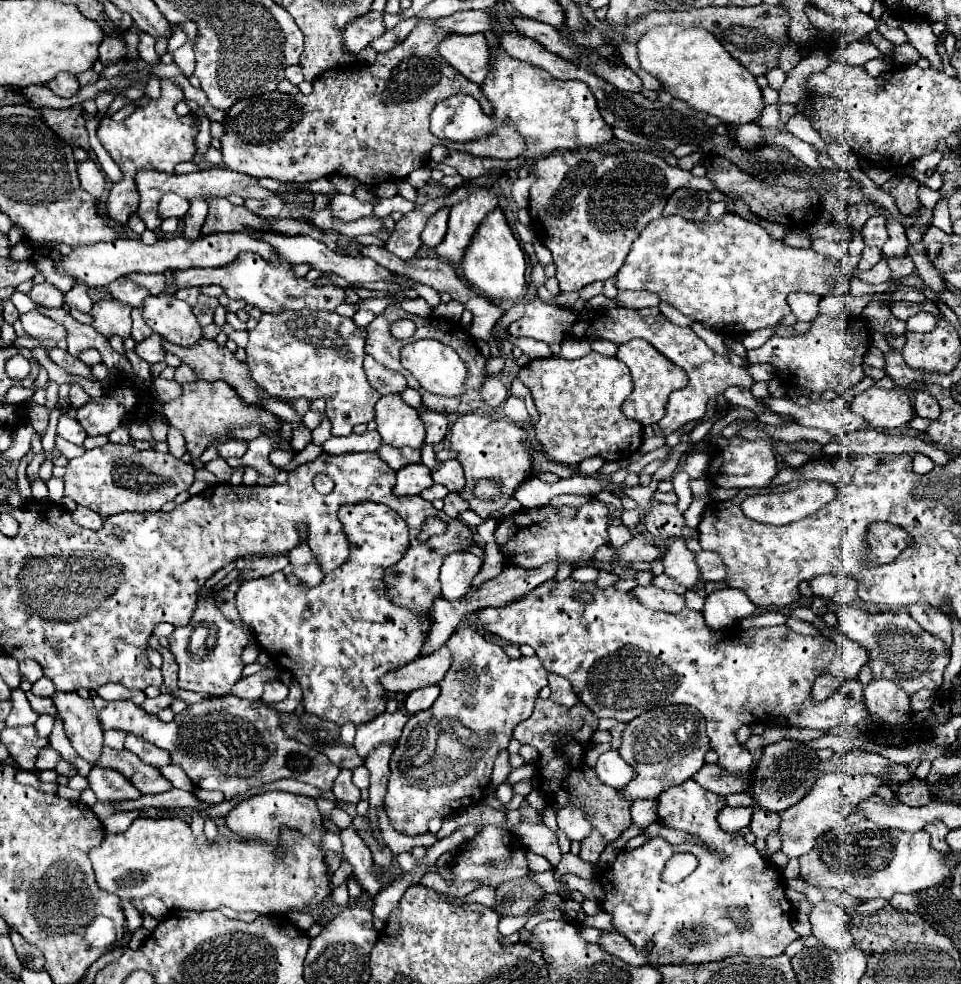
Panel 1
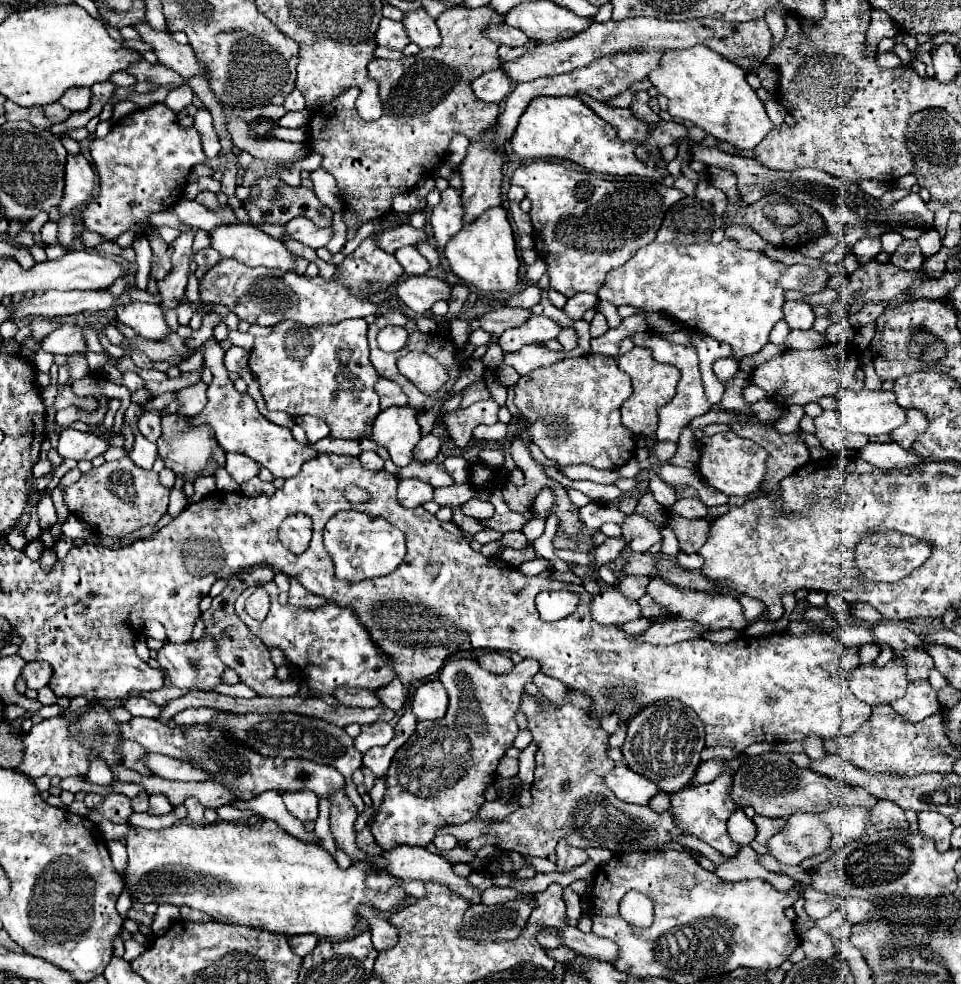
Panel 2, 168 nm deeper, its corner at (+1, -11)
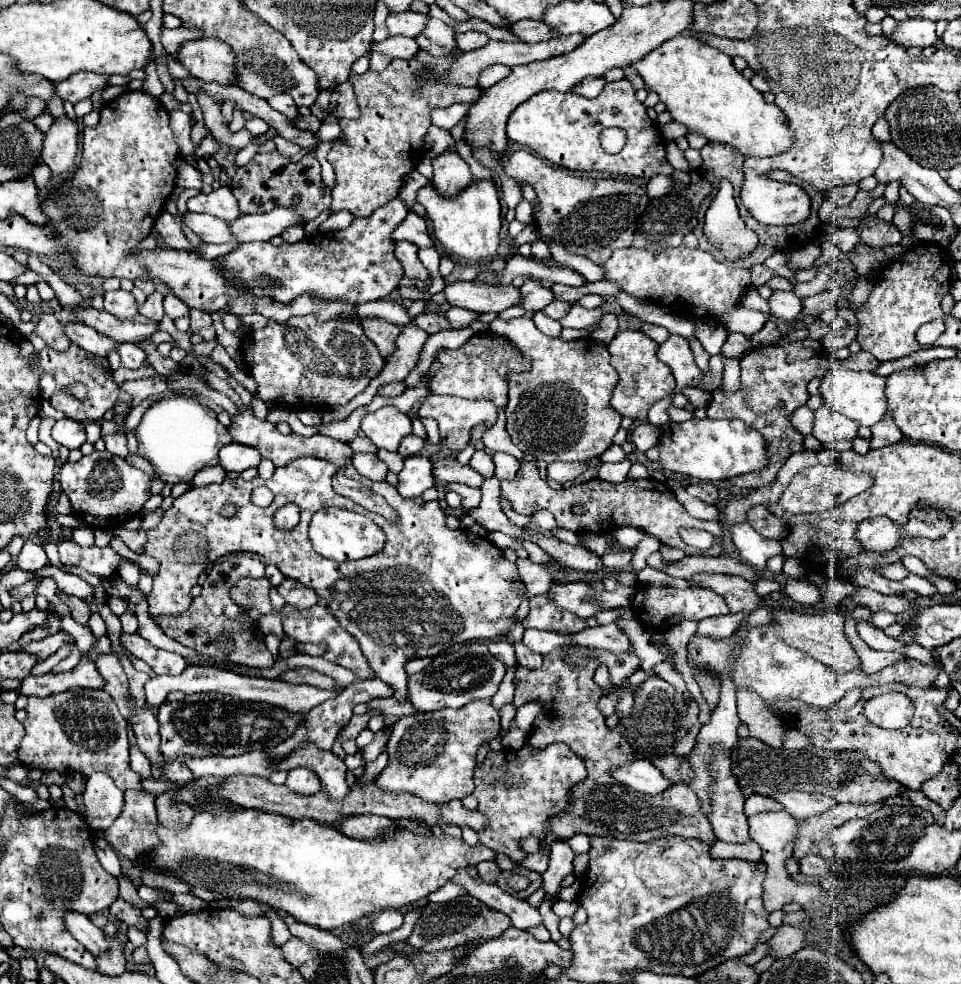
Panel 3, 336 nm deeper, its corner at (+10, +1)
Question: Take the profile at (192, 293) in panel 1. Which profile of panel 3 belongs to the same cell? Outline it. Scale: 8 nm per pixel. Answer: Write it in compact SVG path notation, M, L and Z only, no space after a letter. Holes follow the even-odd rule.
M168 294L168 296L164 298L164 312L166 312L172 320L176 320L176 318L180 318L180 316L188 316L188 306L186 306L180 298L176 298L174 294Z

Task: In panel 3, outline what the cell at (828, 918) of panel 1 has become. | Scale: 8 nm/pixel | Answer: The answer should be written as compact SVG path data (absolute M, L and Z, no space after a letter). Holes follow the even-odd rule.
M782 924L776 932L776 936L770 940L772 946L772 956L782 958L798 952L806 944L806 932L788 924Z

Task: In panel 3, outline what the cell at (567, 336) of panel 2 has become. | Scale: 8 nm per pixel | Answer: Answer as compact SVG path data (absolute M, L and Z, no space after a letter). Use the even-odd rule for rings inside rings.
M574 304L570 308L570 312L560 320L562 328L588 328L592 324L598 324L600 318L602 318L602 308L594 308L594 310L588 310L588 308L582 308L580 304Z

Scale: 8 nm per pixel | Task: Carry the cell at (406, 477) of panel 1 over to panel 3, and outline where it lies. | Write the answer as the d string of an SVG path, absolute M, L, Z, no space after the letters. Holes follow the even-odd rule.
M410 456L404 460L404 468L398 474L398 492L404 498L422 496L424 490L434 486L432 464L426 456Z

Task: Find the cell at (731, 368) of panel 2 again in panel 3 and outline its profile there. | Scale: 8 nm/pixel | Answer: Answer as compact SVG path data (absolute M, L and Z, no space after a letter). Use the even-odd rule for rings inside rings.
M710 320L696 322L696 338L700 340L700 344L710 356L720 354L720 348L726 342L726 336L728 332L718 322L710 322Z

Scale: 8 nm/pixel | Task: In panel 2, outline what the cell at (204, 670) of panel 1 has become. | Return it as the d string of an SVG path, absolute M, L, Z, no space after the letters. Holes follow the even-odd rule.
M205 636L187 644L165 642L157 652L157 662L177 688L213 690L221 684L221 674L227 668L217 658L215 642Z

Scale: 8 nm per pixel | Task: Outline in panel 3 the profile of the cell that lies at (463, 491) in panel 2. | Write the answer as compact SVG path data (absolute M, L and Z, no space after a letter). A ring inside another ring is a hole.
M450 482L444 486L444 492L456 492L462 496L463 508L470 509L478 506L481 500L481 490L464 484Z

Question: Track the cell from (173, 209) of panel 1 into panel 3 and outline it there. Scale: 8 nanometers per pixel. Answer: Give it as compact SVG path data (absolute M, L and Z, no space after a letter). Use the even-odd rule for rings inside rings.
M220 186L218 190L212 190L210 194L200 192L198 196L190 198L186 206L190 212L206 212L222 220L236 220L240 216L238 202L234 200L234 194L226 186Z

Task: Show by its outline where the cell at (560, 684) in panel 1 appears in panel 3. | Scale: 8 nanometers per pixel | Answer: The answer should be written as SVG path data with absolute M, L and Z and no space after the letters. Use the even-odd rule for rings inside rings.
M522 642L514 644L514 648L516 648L516 658L518 658L518 664L520 664L520 666L526 666L526 668L530 668L530 670L542 668L542 656L540 656L540 654L530 652Z

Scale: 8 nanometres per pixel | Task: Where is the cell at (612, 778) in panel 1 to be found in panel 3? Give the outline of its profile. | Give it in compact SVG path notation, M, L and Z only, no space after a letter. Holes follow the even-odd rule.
M642 758L620 764L610 774L620 784L626 784L642 794L658 794L670 788L670 782L662 776L662 772L650 760L642 760Z

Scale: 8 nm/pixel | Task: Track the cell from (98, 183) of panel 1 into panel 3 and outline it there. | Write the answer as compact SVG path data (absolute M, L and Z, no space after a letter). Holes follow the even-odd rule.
M66 116L54 120L46 132L42 160L54 176L70 176L76 170L78 152L78 126Z

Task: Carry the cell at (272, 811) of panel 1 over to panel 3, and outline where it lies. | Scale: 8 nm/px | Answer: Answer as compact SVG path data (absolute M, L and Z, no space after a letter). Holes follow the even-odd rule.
M294 768L294 770L290 770L288 778L286 778L286 786L294 794L300 794L300 796L312 796L312 794L316 794L320 790L318 778L308 768Z

